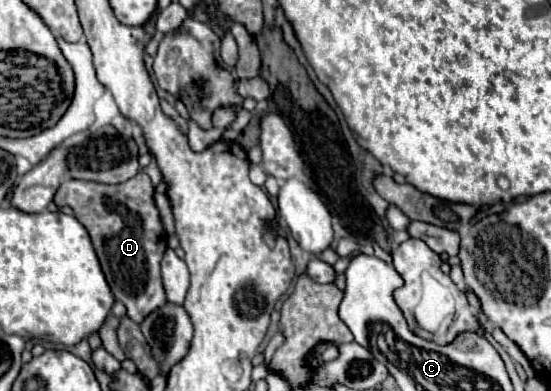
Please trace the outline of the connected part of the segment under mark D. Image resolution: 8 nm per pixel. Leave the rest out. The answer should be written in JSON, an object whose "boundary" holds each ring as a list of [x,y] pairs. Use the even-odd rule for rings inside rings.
{"boundary":[[[138,172],[134,178],[114,186],[82,182],[66,176],[54,196],[54,202],[58,208],[70,206],[76,220],[88,230],[106,282],[114,298],[126,306],[130,320],[140,324],[152,310],[166,302],[160,278],[166,232],[154,204],[154,186],[148,174]]]}

